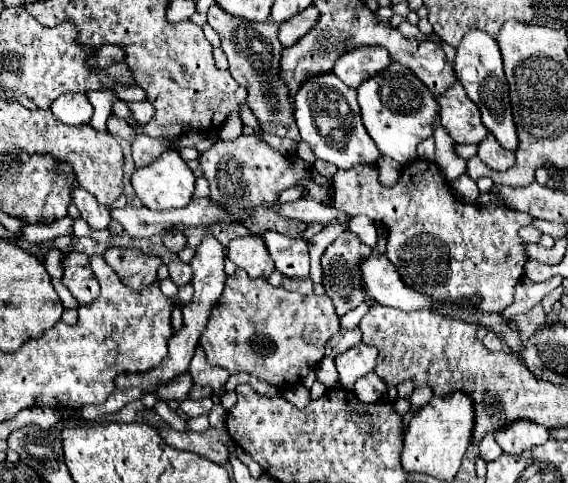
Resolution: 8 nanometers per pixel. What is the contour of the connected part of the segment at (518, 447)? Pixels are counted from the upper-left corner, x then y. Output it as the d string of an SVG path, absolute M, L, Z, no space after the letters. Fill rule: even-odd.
M512 421L512 425L506 425L500 429L500 433L494 433L494 439L504 449L504 453L520 455L530 447L548 441L550 431L542 425L536 425L534 421Z

